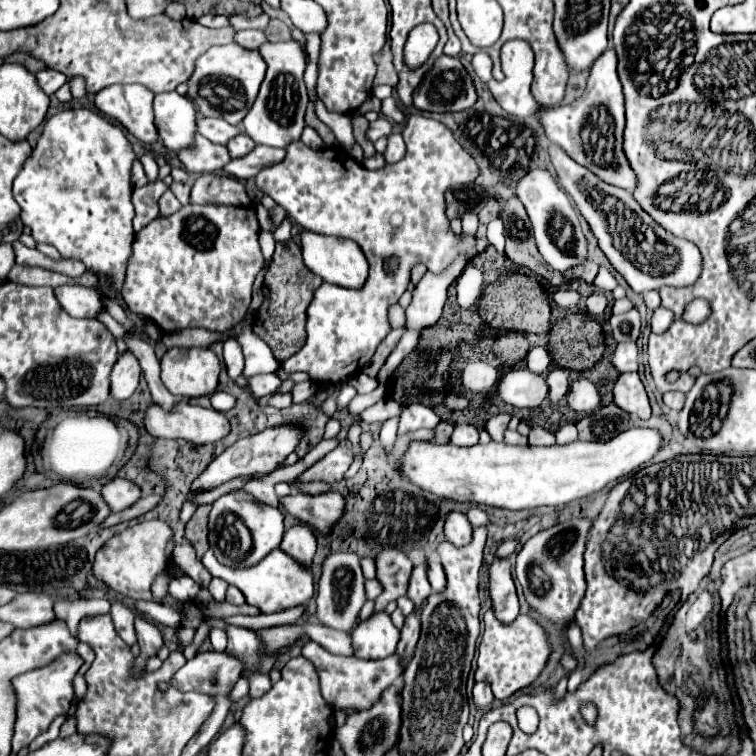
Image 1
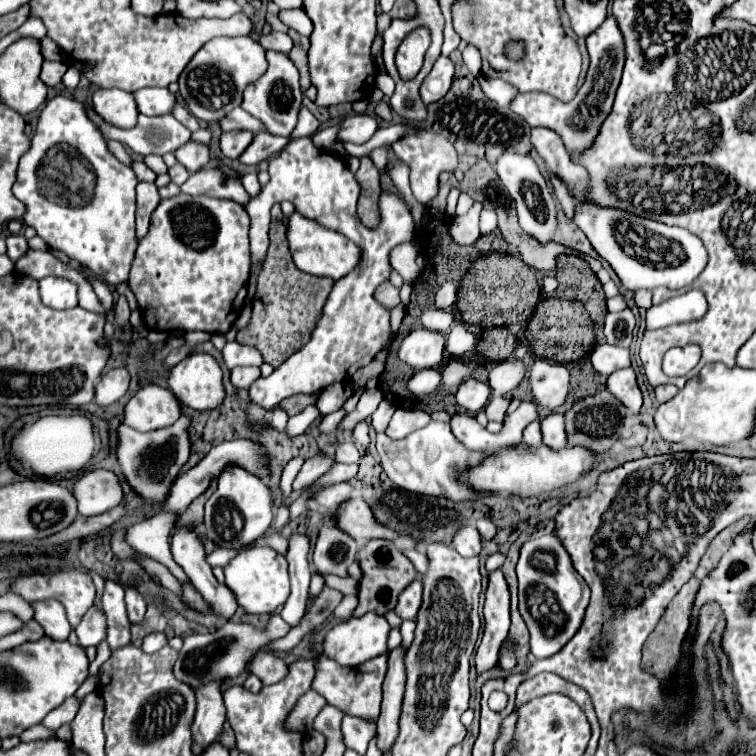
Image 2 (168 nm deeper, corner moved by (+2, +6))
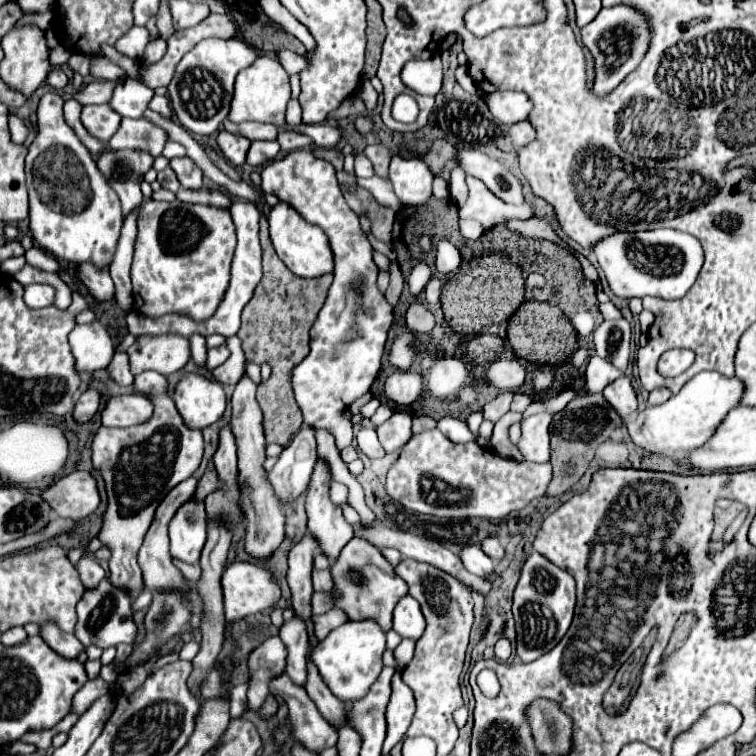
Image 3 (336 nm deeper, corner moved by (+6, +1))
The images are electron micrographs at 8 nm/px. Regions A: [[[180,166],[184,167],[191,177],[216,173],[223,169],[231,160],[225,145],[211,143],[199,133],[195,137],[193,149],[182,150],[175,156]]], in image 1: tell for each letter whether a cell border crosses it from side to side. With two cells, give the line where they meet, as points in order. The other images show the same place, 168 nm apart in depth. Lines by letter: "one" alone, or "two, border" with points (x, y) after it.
A: one

